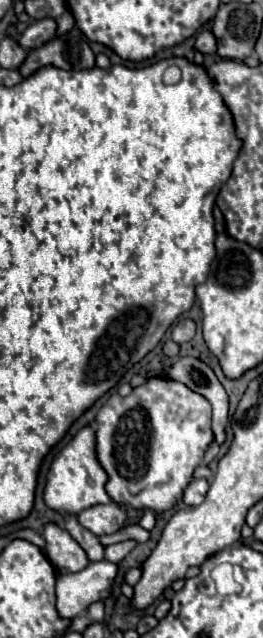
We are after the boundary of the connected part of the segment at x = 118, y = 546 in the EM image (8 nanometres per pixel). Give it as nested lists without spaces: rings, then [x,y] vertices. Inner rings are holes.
[[[127,540],[105,547],[104,558],[110,562],[118,563],[124,559],[127,554],[134,549],[138,543],[134,540]]]

